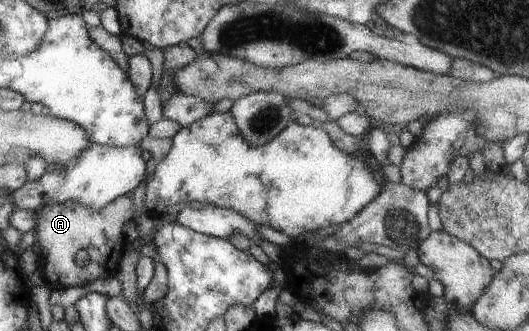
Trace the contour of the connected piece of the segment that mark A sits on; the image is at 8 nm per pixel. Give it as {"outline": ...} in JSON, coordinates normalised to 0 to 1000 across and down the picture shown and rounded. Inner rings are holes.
{"outline":[[[250,583],[233,586],[217,598],[210,616],[189,634],[172,634],[157,616],[144,610],[87,616],[66,631],[70,665],[66,665],[66,740],[76,752],[70,785],[70,813],[96,876],[123,876],[134,867],[153,867],[191,840],[210,840],[223,831],[225,779],[238,755],[238,710],[233,683],[250,668],[257,653],[255,616],[251,616]],[[147,755],[164,755],[172,782],[164,804],[151,810],[142,795],[142,770]]]}

